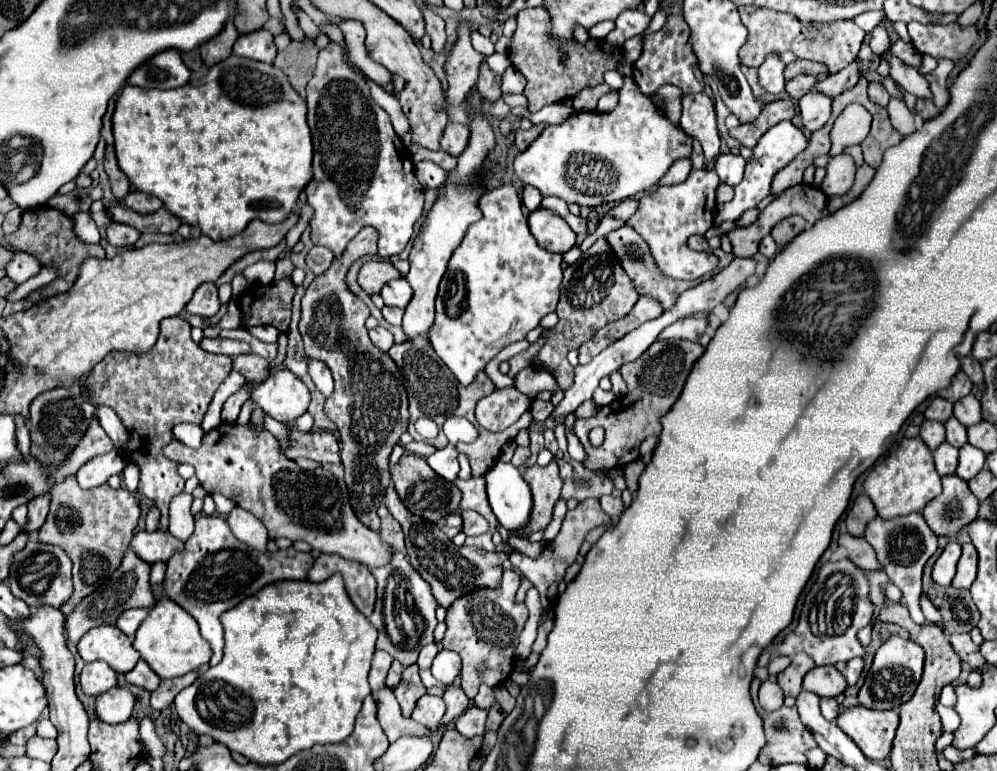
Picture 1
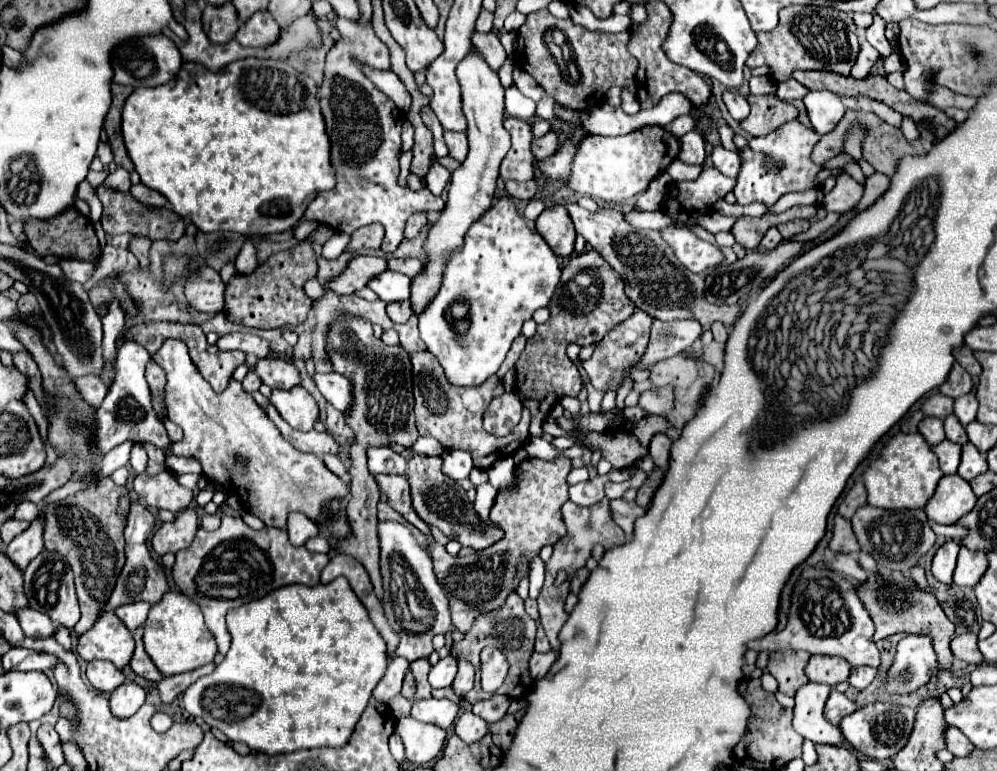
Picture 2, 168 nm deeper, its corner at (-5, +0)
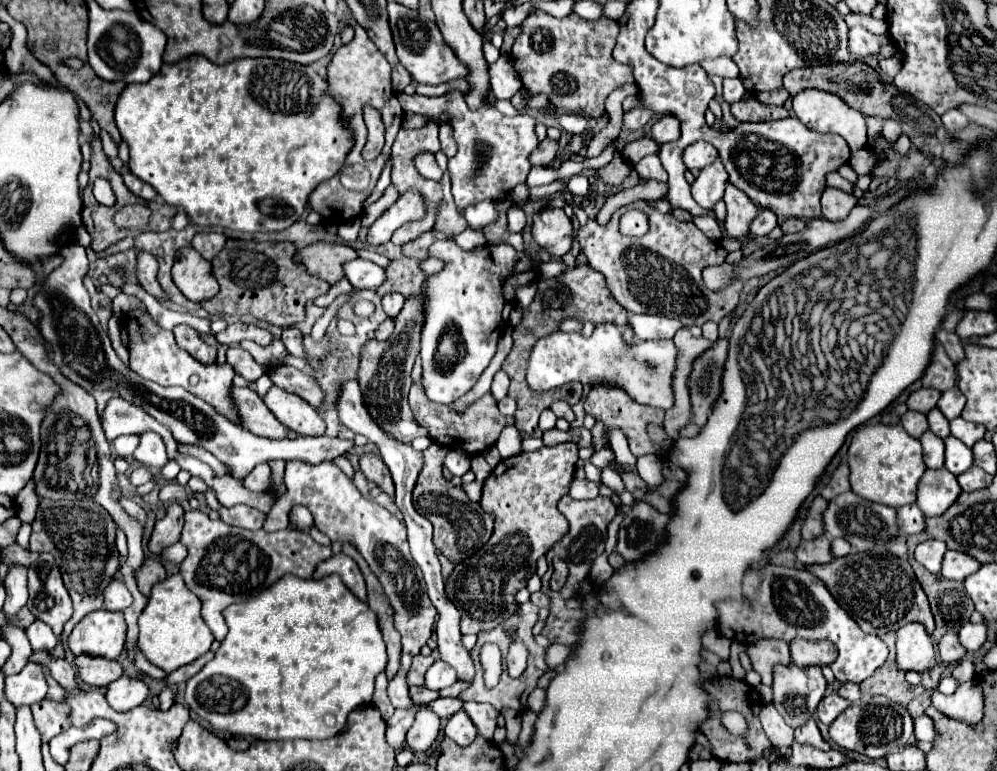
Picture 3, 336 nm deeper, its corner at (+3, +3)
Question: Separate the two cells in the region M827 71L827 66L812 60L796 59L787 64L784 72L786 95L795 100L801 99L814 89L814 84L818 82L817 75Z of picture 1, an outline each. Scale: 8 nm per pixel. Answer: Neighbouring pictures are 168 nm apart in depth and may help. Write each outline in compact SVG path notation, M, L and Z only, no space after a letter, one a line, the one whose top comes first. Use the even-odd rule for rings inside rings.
M796 59L795 61L787 64L784 72L786 81L792 80L795 76L801 74L808 75L820 75L827 72L827 66L820 64L819 62L813 62L812 60Z
M801 74L795 76L792 80L786 81L784 91L786 91L788 97L799 100L811 89L814 89L816 82L818 82L817 75Z

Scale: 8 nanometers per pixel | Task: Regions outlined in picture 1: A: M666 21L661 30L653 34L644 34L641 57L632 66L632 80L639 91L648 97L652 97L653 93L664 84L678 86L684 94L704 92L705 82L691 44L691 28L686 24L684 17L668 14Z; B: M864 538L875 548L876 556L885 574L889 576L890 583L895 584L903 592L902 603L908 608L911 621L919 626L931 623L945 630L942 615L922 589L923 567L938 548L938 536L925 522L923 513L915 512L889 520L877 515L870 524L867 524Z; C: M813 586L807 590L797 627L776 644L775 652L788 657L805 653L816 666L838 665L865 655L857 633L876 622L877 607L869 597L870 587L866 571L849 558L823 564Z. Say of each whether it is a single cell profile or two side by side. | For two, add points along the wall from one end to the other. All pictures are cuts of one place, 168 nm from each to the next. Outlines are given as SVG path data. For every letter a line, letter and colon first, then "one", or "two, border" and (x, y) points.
A: one
B: two, border (923, 592), (920, 595), (919, 602), (924, 618), (928, 622)
C: one

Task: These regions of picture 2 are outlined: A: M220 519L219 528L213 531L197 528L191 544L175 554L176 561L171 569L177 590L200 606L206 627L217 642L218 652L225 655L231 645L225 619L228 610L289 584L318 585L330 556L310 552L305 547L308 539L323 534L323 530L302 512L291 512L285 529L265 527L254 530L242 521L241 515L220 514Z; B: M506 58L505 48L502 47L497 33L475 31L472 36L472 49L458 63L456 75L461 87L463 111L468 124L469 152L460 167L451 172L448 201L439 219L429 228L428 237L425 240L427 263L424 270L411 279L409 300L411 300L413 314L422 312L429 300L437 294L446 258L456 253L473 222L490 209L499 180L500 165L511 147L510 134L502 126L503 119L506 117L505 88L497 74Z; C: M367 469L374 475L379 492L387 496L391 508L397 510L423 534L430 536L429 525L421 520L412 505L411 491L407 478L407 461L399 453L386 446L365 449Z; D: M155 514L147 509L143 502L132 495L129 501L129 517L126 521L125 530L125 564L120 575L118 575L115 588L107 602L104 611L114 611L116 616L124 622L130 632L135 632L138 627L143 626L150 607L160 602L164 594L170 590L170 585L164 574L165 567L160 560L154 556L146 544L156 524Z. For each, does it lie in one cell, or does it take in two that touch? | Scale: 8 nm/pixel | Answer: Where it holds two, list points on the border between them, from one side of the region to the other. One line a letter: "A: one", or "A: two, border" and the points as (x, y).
A: two, border (285, 529), (288, 538), (293, 544), (297, 546), (304, 545)
B: two, border (472, 45), (475, 46), (485, 61), (497, 72)
C: two, border (405, 474), (380, 472), (374, 475)
D: two, border (151, 604), (143, 600), (133, 600), (129, 603), (120, 604), (112, 610)

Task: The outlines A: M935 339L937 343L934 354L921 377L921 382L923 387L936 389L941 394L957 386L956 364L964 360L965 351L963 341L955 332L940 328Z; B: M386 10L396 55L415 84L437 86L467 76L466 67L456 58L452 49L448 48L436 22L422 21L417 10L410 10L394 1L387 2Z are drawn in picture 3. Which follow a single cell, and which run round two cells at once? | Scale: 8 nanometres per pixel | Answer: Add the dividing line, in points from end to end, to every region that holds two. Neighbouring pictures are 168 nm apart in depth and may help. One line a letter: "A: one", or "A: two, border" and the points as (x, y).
A: two, border (937, 342), (942, 345), (947, 356), (955, 364)
B: one

